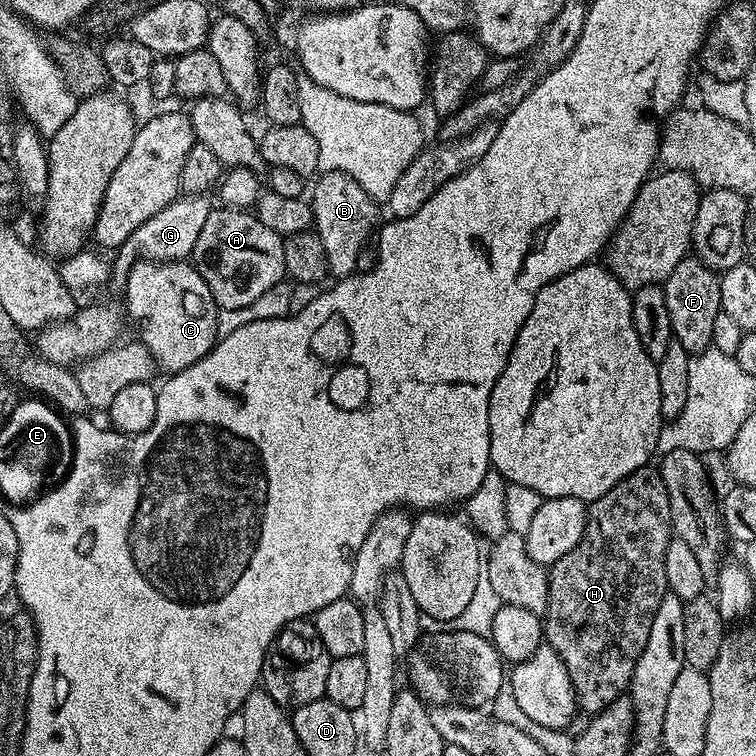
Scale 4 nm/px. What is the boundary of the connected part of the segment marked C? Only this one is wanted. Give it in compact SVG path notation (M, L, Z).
M139 259L128 272L122 295L128 303L127 319L129 316L134 323L140 324L138 340L153 355L161 373L181 372L194 366L194 362L206 358L216 344L220 313L210 294L210 286L206 286L202 274L198 274L191 263Z

